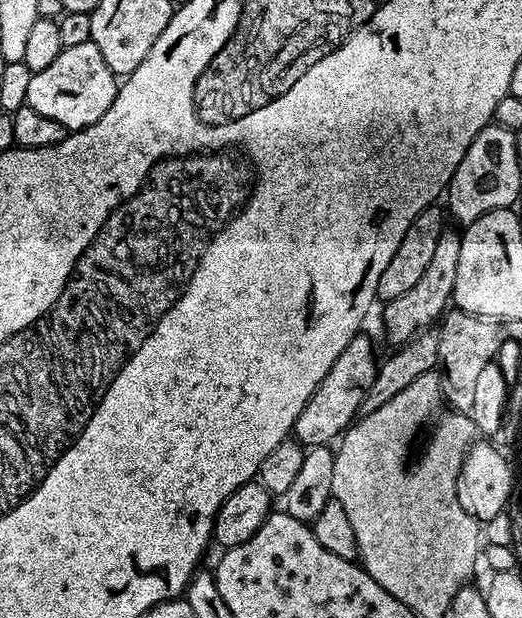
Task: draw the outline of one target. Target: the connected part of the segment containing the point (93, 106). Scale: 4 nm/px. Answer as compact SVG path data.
M83 39L81 43L75 43L71 47L66 46L62 49L59 56L45 69L34 73L29 81L29 89L26 104L35 109L37 113L42 113L51 120L59 121L61 125L70 131L81 130L90 127L95 121L103 117L103 113L110 108L114 97L117 95L117 77L113 75L107 63L103 59L99 47L90 39Z

